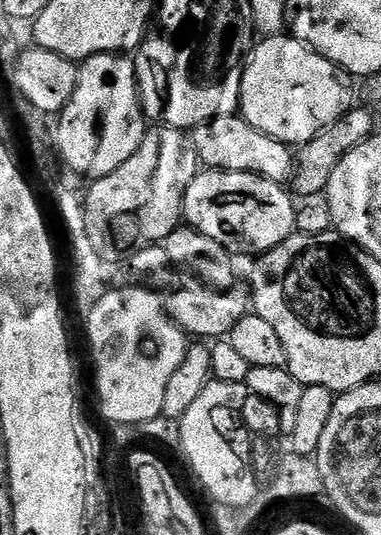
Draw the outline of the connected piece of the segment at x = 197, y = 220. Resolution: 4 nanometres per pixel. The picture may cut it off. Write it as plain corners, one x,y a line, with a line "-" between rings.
210,169
198,172
191,187
187,187
181,211
184,224
188,228
197,229
221,245
234,250
237,248
241,253
260,255
271,252
275,247
279,247
279,243
294,236
298,206
293,205
292,200
294,201
294,198
284,184
268,181
266,177
256,177
253,173
228,173
222,169

